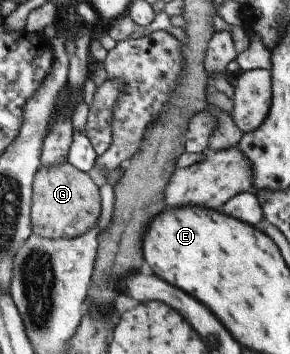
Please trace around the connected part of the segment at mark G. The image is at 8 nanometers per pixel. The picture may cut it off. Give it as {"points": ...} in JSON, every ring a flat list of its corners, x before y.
{"points":[[68,162,39,167,32,178,30,228,39,238,72,239,97,224,100,203,99,185,92,174,79,172]]}

